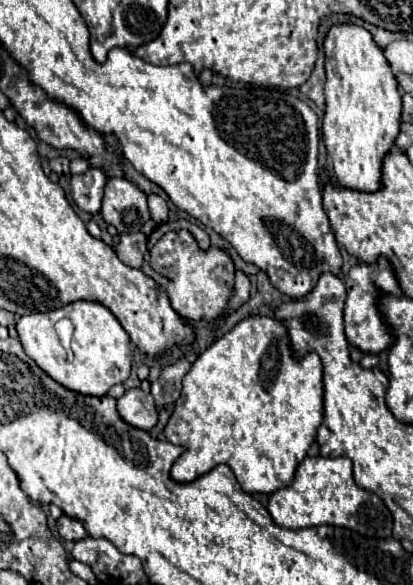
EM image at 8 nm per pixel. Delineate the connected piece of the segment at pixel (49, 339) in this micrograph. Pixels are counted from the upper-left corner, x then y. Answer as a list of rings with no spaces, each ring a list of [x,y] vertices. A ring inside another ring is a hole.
[[[75,301],[61,309],[49,311],[49,313],[31,313],[19,319],[17,323],[19,339],[23,343],[25,353],[41,367],[49,377],[53,377],[57,383],[65,385],[67,389],[73,389],[77,393],[103,397],[107,391],[117,385],[125,383],[131,371],[133,361],[133,347],[129,341],[129,335],[119,325],[115,315],[101,303],[95,301]],[[49,315],[63,315],[73,321],[73,335],[71,335],[71,359],[61,347],[61,339],[53,331],[49,331]]]

